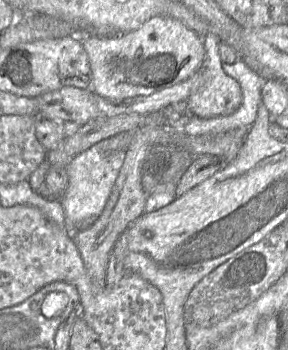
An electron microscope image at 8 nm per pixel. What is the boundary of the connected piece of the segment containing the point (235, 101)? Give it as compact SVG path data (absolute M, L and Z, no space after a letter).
M209 33L203 36L203 42L206 55L197 72L201 74L202 83L188 98L188 105L193 114L200 118L230 115L242 103L241 87L222 69L220 37L216 33Z

